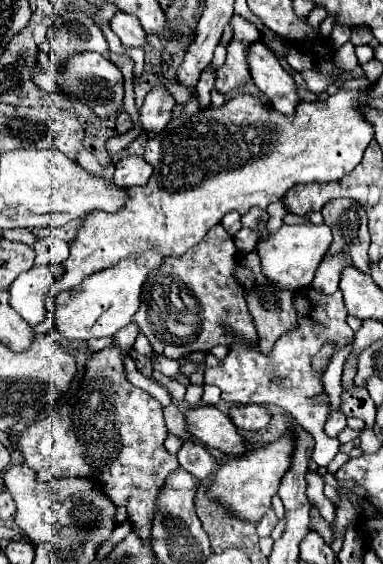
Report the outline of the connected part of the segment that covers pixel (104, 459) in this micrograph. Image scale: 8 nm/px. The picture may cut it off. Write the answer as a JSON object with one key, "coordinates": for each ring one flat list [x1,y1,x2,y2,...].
{"coordinates":[[130,322,126,328,120,328,112,338,112,346,96,352,86,362,82,386,78,386,72,402,68,402,68,406,50,414,48,418,32,422,32,426,26,426,22,432,18,432,18,448,22,454,22,462,30,470,34,470,40,484,50,484,52,480,60,478,88,478,114,506,124,506,128,510,132,532,136,532,144,544,150,544,150,516,154,512,158,488,162,488,162,480,166,480,170,472,178,470,180,464,176,456,168,454,164,448,168,432,164,426,160,402,142,388,130,384,126,378,124,354,132,350,138,332,140,328,134,322]]}

